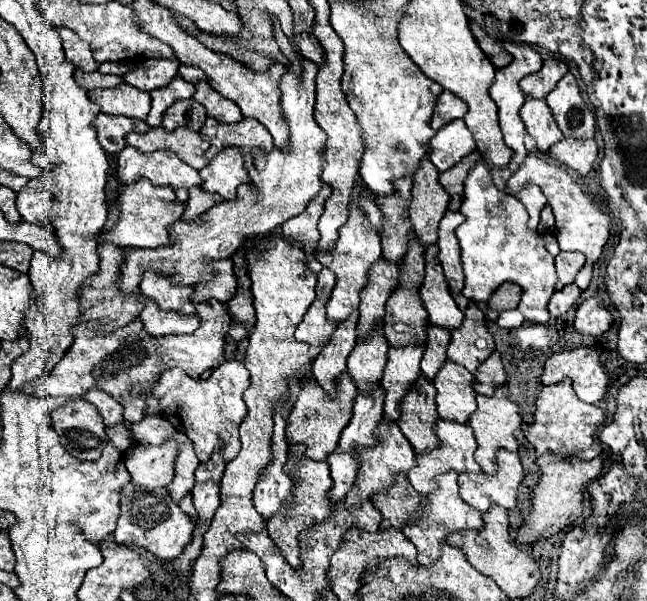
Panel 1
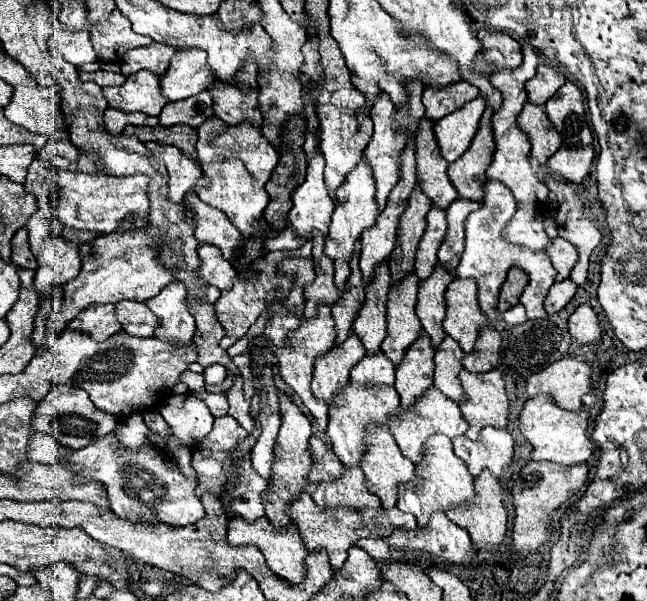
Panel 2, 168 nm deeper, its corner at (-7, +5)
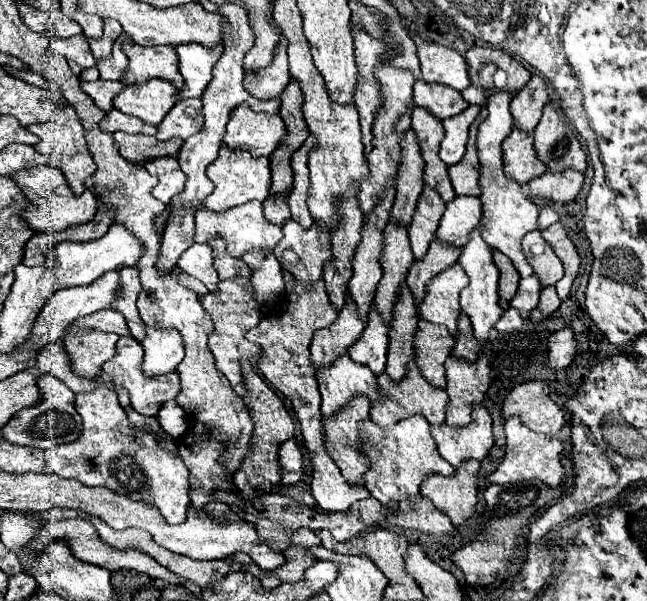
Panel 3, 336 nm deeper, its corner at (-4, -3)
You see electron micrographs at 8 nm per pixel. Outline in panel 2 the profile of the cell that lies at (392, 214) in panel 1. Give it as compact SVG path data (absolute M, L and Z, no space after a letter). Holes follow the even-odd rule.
M409 83L407 87L409 87L409 111L397 109L389 101L387 95L379 95L377 103L373 103L373 109L371 109L371 119L375 123L375 131L373 131L373 137L371 137L365 153L363 153L363 159L373 169L373 177L375 177L375 183L377 183L375 201L377 201L379 213L385 209L389 193L399 181L399 175L401 175L401 151L409 143L409 137L415 137L415 133L419 129L419 119L425 117L425 107L421 103L421 93L423 93L425 87L421 87L421 83Z

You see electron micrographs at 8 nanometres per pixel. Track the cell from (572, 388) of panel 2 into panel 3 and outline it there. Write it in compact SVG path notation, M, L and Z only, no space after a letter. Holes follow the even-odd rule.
M544 381L516 385L504 397L502 417L508 419L516 415L532 431L556 437L564 425L564 411L552 401L552 397L548 397L550 393L552 389Z

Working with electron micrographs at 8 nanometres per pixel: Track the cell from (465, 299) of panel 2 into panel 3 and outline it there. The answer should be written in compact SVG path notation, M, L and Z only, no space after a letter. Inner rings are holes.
M454 263L442 271L442 275L430 279L426 285L426 295L418 307L422 319L438 325L446 325L452 335L456 335L456 319L460 313L460 291L466 287L466 273Z

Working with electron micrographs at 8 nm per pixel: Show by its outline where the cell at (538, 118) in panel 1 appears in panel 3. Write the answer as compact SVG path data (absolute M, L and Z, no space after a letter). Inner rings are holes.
M512 129L512 133L504 139L502 161L506 177L520 185L526 185L530 179L536 179L546 171L546 167L542 167L542 163L536 159L532 135L520 129Z

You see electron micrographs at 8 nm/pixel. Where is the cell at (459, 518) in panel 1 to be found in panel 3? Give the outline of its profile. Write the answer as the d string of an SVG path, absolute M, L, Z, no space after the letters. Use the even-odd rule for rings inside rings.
M422 415L400 419L388 429L378 427L372 419L362 419L362 443L370 455L370 467L364 475L364 487L380 503L420 497L420 483L426 475L454 475L454 467L438 455L430 435L430 423Z

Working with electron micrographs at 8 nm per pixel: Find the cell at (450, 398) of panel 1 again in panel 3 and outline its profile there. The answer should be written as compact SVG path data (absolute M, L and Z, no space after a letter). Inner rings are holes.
M424 319L418 321L414 337L416 361L424 377L436 387L446 385L444 361L450 355L452 347L454 347L454 337L450 335L450 331L446 331L446 327L432 325Z

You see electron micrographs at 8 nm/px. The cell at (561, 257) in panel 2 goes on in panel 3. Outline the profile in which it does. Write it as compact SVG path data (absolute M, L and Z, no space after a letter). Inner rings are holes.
M540 231L526 233L522 239L522 251L526 255L526 261L534 269L534 275L542 283L542 287L554 285L558 279L562 279L564 269L554 251L544 243Z

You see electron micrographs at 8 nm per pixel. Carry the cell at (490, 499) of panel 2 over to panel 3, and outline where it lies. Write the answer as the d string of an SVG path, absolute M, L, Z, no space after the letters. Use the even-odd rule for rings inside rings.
M466 461L462 467L456 467L452 477L430 475L422 481L422 495L428 497L434 507L446 511L456 527L462 527L474 513L474 505L478 501L478 467L478 461Z

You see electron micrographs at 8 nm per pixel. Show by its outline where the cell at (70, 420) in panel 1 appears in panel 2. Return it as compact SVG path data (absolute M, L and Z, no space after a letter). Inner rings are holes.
M67 385L53 387L53 391L49 391L45 399L37 403L37 415L33 423L37 431L55 437L59 443L63 443L69 449L87 447L89 443L93 443L93 439L113 433L117 425L119 425L119 417L111 413L103 413L101 409L93 405L93 401L89 399L89 395L83 389L75 389Z

